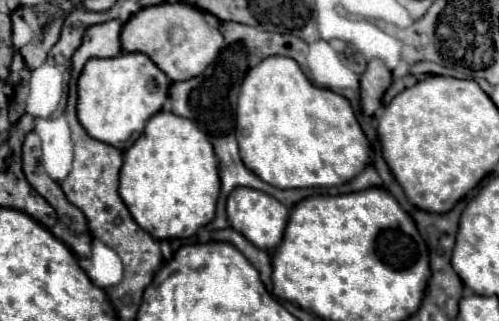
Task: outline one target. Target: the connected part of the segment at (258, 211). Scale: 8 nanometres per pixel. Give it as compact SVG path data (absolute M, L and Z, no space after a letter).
M236 187L230 195L228 195L228 203L226 203L226 213L228 213L228 221L230 225L242 233L250 243L254 243L260 249L274 249L278 247L278 243L282 241L284 235L284 227L286 227L286 219L288 219L288 209L276 201L274 197L258 191L258 189L250 189L250 187Z

